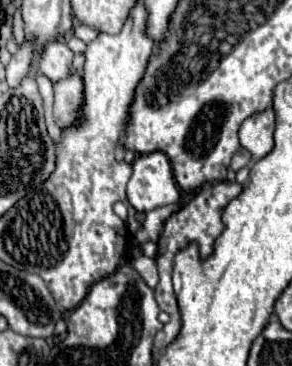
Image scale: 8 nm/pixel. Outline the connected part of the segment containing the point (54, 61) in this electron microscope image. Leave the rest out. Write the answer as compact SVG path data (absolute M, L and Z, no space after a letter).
M50 40L44 48L44 54L40 58L40 72L46 74L52 82L62 80L70 74L70 66L72 66L72 56L74 52L70 52L70 48L66 46L66 42L62 40Z

